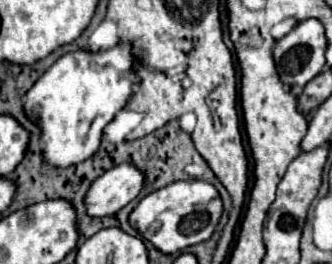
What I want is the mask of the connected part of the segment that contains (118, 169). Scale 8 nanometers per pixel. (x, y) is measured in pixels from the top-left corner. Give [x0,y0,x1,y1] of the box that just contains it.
[85,164,145,218]

